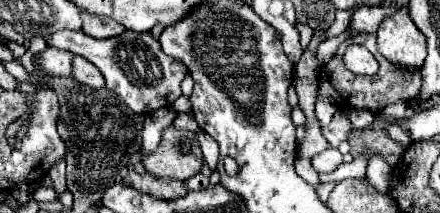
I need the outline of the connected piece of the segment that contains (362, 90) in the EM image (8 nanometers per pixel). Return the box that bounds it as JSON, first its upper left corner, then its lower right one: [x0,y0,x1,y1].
[317,34,423,112]

